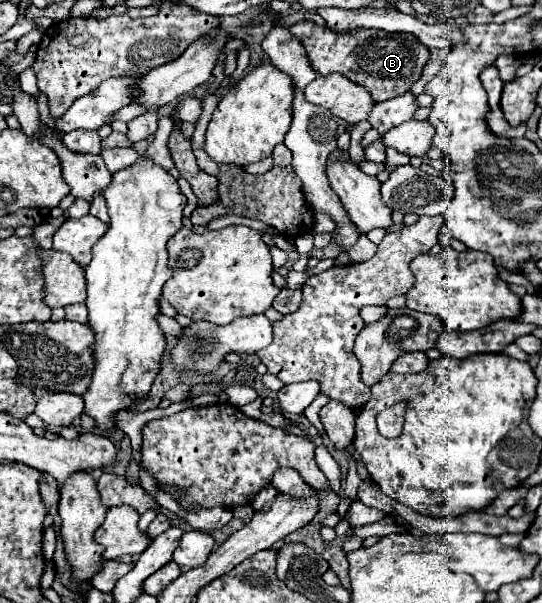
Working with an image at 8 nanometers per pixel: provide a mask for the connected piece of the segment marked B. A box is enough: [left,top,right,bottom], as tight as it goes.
[290,21,430,101]

